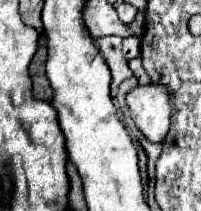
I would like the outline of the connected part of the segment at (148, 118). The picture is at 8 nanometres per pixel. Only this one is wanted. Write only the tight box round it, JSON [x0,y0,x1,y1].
[126,83,174,143]

